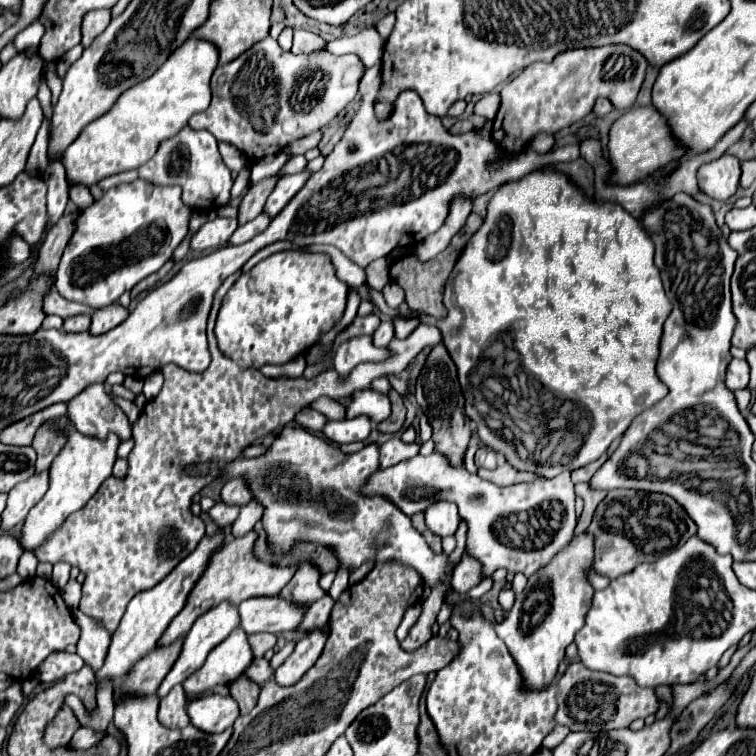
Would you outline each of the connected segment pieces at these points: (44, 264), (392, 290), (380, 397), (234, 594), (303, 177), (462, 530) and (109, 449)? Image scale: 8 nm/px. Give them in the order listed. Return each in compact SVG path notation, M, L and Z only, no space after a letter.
M78 212L74 214L68 214L68 216L62 216L48 232L46 240L42 242L40 246L40 254L38 254L38 260L36 260L36 268L34 268L34 276L40 274L56 274L56 268L60 264L60 258L62 258L62 252L74 232L74 216L78 216Z
M390 281L384 288L385 302L393 309L397 309L399 305L405 301L405 293L395 282Z
M376 390L352 392L352 400L346 404L346 418L368 416L372 422L382 422L390 416L390 400L386 394Z
M250 530L246 536L242 538L234 538L232 542L224 544L222 550L218 550L206 572L202 574L202 578L196 582L194 590L190 592L188 596L188 602L186 606L182 608L182 612L170 622L168 630L164 632L164 636L160 638L160 644L168 646L172 644L178 636L184 636L188 634L188 630L192 628L194 620L204 614L206 610L210 610L212 606L224 602L224 600L230 600L232 604L240 604L242 600L246 598L254 598L254 596L276 596L280 594L280 590L290 582L290 578L294 576L294 568L286 568L286 566L270 566L270 564L264 564L260 562L256 556L254 556L254 542L256 542L258 534L254 530Z
M298 172L298 174L286 174L278 180L274 192L270 194L270 198L264 204L264 214L268 214L270 218L274 218L294 196L296 192L306 184L306 180L310 178L308 172Z
M461 519L460 526L458 527L458 530L456 531L455 537L456 537L456 548L454 548L454 552L450 554L450 564L454 564L454 568L456 568L456 564L460 562L460 558L462 558L462 554L464 554L465 545L466 545L466 538L467 538L467 524L465 520Z
M70 432L66 446L60 450L60 454L54 458L54 462L50 466L48 492L30 510L30 514L24 522L22 536L20 536L20 544L24 546L24 550L40 546L72 512L86 506L86 502L96 494L100 484L112 476L112 466L116 462L118 444L120 444L120 440L114 434L106 436L106 440L100 440L94 436L84 436L80 432Z

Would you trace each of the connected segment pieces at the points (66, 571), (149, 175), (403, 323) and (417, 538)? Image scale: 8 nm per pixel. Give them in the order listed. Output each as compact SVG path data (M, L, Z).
M56 562L54 564L54 572L52 572L52 582L58 586L58 588L62 588L66 582L68 582L68 578L70 578L70 564L66 564L66 562Z
M184 126L176 136L164 140L154 158L146 162L142 168L138 168L138 178L162 186L180 186L186 206L212 210L228 202L230 188L234 182L230 170L224 166L220 158L218 142L214 140L214 136L206 130L192 130L190 126Z
M394 318L394 336L396 338L406 338L410 332L420 324L420 320L414 318Z
M284 428L270 450L260 458L238 458L232 464L224 468L220 478L230 480L240 474L246 476L246 482L250 484L250 490L254 492L254 498L264 506L262 524L268 534L270 550L274 554L284 554L290 550L292 544L310 540L322 546L328 546L336 552L342 566L352 566L356 570L362 562L386 562L386 560L398 560L410 568L414 568L422 580L428 586L434 586L438 580L446 576L446 584L450 586L452 570L448 568L448 556L446 554L434 554L430 546L426 544L424 536L416 532L410 524L410 518L402 514L390 500L386 498L366 498L362 496L360 488L368 480L372 472L378 470L378 446L370 444L364 446L360 452L354 454L342 454L340 448L328 444L326 440L308 434L304 428Z

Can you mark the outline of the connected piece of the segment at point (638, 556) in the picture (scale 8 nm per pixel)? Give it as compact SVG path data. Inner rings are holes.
M610 490L598 504L588 528L596 538L594 570L608 578L618 578L642 562L654 562L696 534L696 524L688 512L670 496L644 490Z

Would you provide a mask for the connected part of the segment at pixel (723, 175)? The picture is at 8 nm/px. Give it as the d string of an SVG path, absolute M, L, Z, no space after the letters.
M724 154L698 168L698 188L714 200L728 200L738 190L740 172L740 160Z

